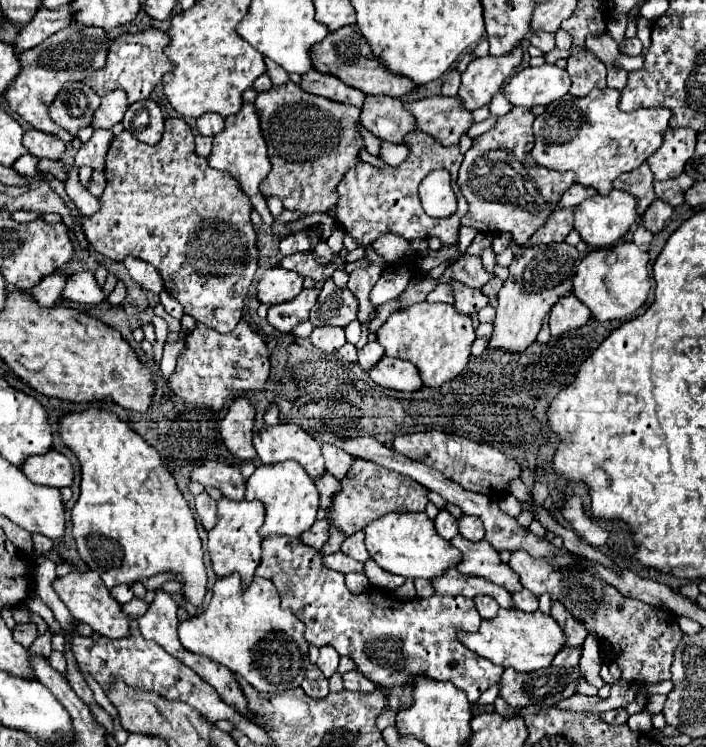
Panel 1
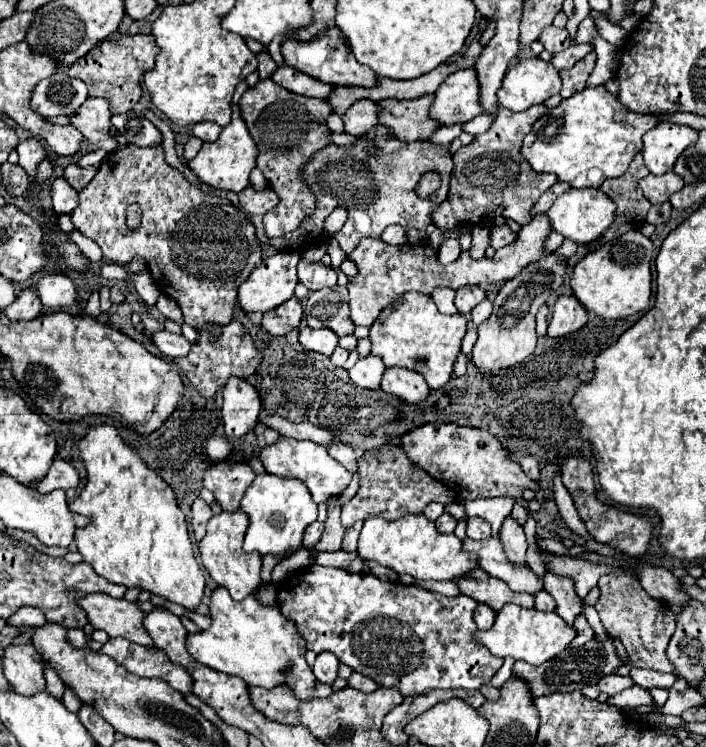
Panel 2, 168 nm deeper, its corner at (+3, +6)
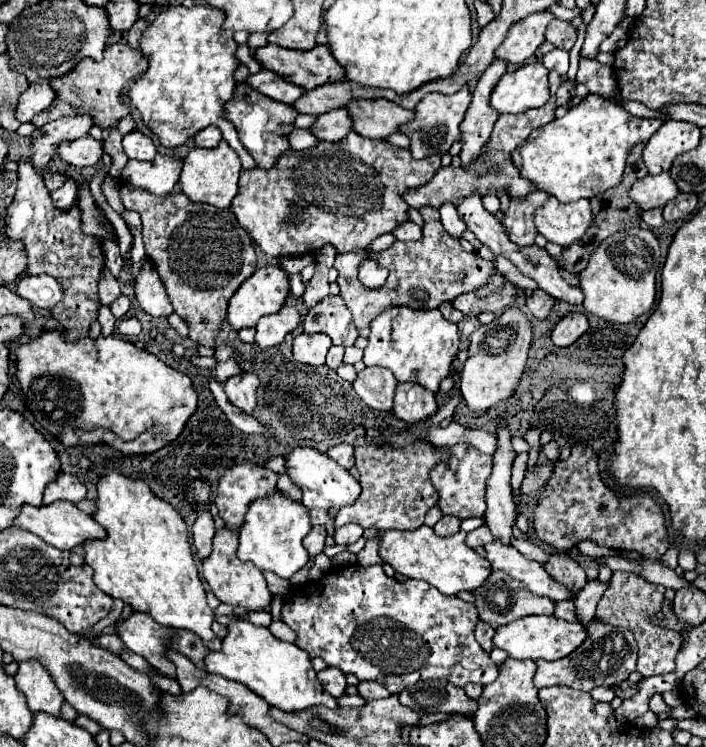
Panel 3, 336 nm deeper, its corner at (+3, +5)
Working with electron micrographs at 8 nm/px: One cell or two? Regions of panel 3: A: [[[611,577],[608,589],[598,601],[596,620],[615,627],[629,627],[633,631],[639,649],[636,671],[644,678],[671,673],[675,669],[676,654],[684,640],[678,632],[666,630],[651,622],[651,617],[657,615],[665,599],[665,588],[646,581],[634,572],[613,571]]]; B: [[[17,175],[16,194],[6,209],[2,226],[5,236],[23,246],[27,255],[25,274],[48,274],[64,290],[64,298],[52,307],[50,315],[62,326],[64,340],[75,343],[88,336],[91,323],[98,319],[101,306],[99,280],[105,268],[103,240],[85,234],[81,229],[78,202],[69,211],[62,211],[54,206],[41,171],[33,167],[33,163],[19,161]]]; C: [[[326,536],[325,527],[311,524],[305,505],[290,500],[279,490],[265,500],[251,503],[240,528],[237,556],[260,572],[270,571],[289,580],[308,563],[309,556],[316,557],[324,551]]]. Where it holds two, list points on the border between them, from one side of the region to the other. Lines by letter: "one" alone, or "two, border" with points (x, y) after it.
A: one
B: one
C: two, border (313, 526), (302, 539), (305, 551), (309, 555)

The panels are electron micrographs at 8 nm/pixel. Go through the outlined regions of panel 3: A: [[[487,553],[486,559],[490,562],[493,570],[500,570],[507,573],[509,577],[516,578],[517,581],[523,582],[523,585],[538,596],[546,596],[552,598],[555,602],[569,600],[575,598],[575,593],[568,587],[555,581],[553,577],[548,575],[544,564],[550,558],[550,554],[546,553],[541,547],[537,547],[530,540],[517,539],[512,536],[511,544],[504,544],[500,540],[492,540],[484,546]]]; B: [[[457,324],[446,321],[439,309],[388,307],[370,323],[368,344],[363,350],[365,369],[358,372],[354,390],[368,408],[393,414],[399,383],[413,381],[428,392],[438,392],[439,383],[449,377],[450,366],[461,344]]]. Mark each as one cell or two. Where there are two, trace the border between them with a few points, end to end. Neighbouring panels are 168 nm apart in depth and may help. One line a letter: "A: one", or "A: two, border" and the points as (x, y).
A: two, border (511, 545), (526, 556), (543, 564)
B: two, border (366, 366), (383, 366), (399, 382)

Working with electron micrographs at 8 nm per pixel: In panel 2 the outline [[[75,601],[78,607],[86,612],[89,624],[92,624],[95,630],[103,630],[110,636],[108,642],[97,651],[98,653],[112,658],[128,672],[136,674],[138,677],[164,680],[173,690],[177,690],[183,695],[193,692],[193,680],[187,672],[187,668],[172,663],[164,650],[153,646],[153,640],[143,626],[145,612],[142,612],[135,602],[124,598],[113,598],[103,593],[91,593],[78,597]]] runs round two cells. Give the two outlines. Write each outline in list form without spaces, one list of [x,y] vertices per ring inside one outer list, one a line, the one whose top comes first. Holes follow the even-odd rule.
[[[91,593],[75,599],[86,612],[89,624],[110,637],[122,637],[136,644],[152,646],[153,640],[143,626],[145,612],[135,602],[103,593]]]
[[[110,637],[97,652],[112,658],[138,677],[164,680],[183,695],[193,692],[193,680],[187,668],[172,663],[161,648],[136,644],[122,637]]]

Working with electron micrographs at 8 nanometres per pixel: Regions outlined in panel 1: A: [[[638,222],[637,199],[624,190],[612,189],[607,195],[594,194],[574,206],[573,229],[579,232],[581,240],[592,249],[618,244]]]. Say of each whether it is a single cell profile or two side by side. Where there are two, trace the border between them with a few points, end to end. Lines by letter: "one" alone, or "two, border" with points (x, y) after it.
A: one

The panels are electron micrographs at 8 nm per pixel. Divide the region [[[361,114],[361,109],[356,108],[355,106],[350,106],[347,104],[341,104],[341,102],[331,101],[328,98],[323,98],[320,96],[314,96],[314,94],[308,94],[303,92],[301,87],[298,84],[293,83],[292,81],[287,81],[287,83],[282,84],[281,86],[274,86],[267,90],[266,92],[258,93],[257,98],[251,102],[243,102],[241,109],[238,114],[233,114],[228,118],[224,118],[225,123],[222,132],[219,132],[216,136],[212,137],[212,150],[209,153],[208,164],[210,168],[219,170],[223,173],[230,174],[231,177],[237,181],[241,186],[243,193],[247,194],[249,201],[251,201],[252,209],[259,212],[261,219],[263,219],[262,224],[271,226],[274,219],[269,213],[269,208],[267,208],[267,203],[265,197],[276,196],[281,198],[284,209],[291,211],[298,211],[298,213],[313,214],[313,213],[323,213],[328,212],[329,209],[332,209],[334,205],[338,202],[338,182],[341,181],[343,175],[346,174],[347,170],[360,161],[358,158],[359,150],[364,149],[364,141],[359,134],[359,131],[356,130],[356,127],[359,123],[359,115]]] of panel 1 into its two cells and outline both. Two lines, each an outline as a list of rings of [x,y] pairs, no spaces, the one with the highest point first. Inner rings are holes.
[[[287,81],[281,86],[273,85],[266,92],[258,93],[252,103],[257,109],[262,136],[271,162],[271,171],[260,184],[261,194],[264,197],[279,197],[284,209],[298,211],[304,215],[328,212],[338,202],[338,182],[347,170],[360,161],[358,152],[364,149],[362,136],[356,130],[360,124],[361,109],[303,92],[301,87],[292,81]]]
[[[244,101],[238,114],[233,114],[224,120],[222,132],[212,137],[212,150],[206,160],[210,168],[230,174],[237,181],[243,193],[247,194],[251,201],[252,209],[261,215],[262,224],[271,226],[274,219],[269,213],[265,197],[260,192],[261,181],[271,171],[271,162],[262,136],[257,109],[253,103]]]

